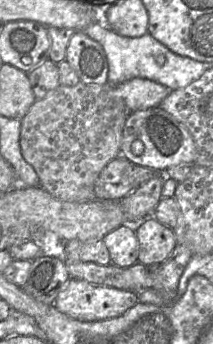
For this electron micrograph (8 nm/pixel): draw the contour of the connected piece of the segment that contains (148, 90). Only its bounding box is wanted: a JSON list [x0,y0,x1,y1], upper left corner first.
[117,78,171,112]

